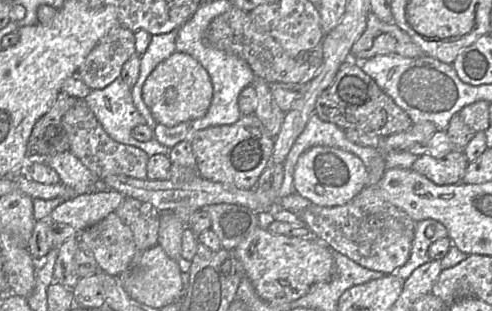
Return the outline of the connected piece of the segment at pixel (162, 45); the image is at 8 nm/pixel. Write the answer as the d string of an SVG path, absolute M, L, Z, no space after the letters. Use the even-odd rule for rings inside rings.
M176 28L168 33L152 35L149 46L140 57L140 70L136 83L141 89L155 67L176 51L175 39L178 31L179 28Z

